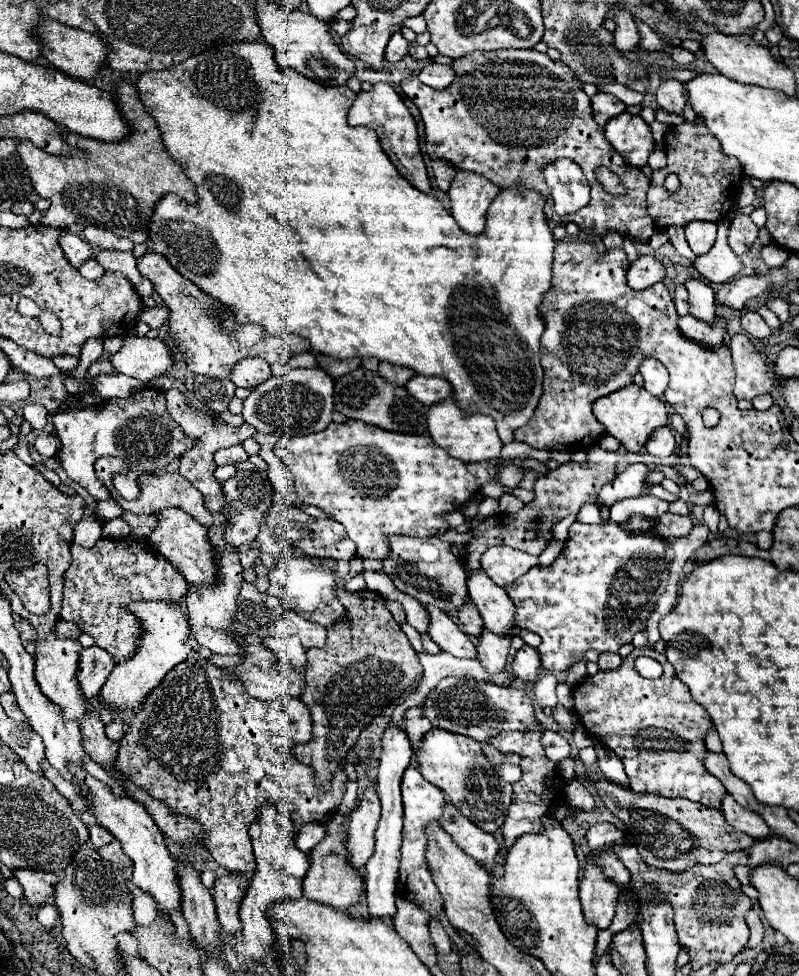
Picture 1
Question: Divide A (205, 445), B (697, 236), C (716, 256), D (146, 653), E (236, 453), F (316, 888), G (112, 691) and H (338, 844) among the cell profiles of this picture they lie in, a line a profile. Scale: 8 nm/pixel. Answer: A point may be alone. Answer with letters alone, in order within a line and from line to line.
A
B
C
D G
E
F H

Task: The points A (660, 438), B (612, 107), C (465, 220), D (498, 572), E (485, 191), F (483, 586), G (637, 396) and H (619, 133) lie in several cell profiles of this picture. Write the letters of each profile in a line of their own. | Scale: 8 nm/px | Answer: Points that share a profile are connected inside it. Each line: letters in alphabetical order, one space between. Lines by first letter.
A
B
C E
D
F
G
H

